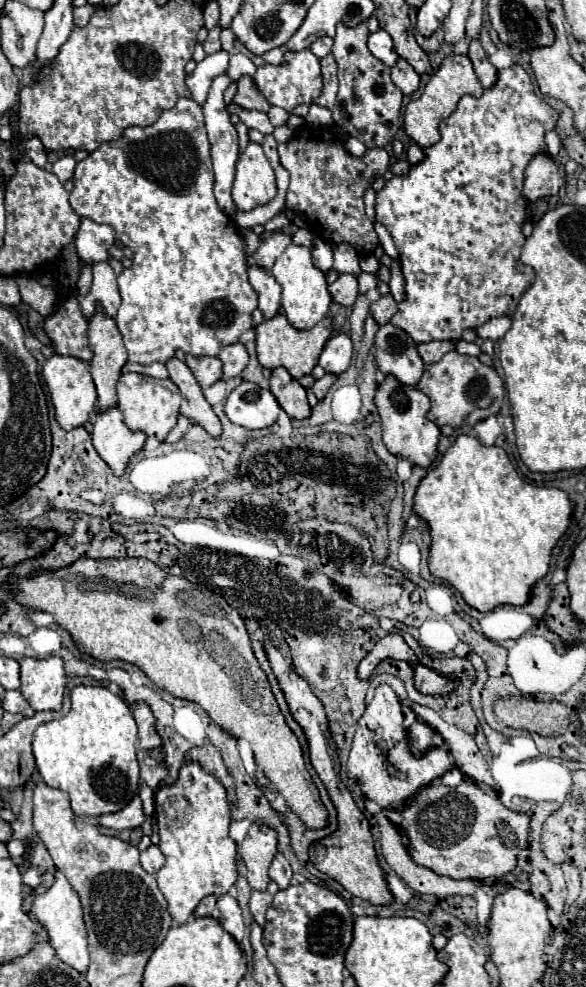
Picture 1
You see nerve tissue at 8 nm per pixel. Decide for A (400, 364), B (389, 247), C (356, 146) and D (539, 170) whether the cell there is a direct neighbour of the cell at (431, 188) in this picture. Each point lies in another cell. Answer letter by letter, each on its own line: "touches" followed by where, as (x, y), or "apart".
A: touches (404, 331)
B: touches (391, 237)
C: apart
D: touches (524, 176)

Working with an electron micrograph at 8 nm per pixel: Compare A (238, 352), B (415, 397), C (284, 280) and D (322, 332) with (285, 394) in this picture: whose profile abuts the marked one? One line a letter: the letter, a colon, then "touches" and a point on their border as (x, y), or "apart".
A: apart
B: apart
C: apart
D: touches (287, 371)

